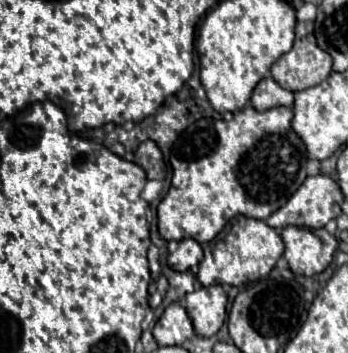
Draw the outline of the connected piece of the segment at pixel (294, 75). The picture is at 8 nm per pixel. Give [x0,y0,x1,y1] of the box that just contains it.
[270,22,332,92]

